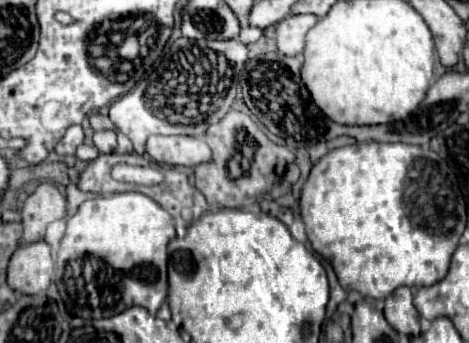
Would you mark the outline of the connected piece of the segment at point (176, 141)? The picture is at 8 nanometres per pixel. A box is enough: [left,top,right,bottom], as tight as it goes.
[145,135,211,167]

